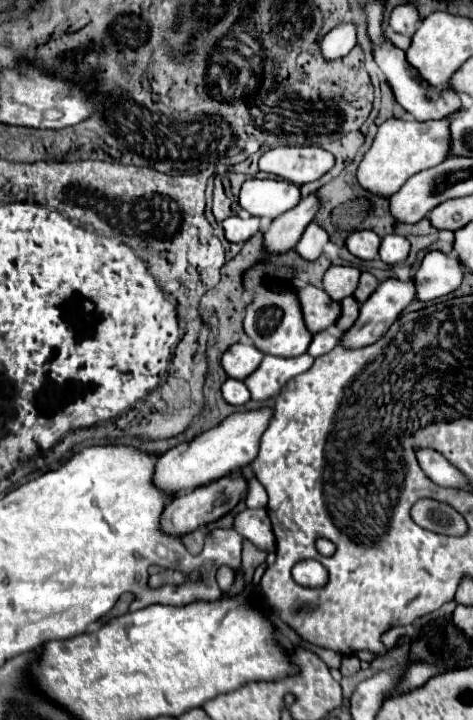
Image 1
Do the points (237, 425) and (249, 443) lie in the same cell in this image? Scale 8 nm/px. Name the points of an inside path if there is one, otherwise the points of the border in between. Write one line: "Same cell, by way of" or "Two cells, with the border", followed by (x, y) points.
Same cell, by way of (231, 438)

